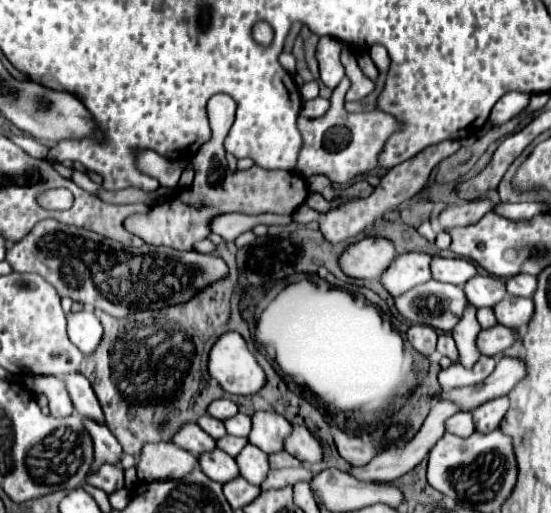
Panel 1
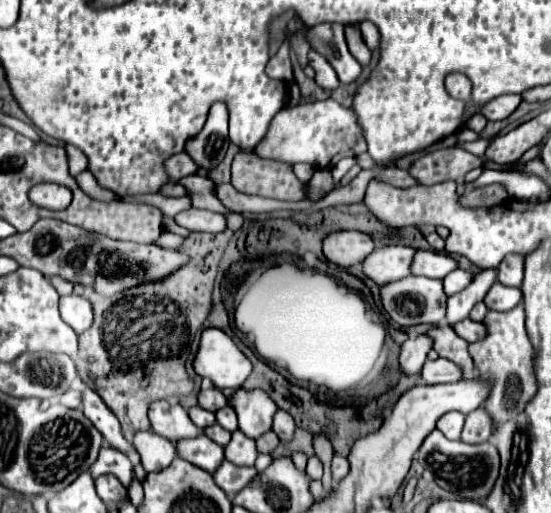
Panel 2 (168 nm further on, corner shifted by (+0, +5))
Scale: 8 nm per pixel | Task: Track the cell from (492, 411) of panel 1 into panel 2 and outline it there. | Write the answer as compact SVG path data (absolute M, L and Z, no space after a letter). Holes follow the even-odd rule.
M479 407L465 417L461 441L469 443L469 445L479 445L491 437L491 431L493 431L493 421L491 421L489 413L483 407Z

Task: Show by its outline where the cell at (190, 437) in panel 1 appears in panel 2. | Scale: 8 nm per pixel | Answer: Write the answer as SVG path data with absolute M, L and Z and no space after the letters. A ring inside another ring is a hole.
M165 399L155 401L149 405L149 421L151 421L151 429L169 439L169 441L177 441L177 439L187 439L187 437L197 437L199 429L193 425L193 421L189 419L187 411L177 405L177 403L169 403Z

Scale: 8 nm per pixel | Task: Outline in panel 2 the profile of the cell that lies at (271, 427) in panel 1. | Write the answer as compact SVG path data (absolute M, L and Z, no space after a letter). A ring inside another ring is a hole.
M237 389L229 397L229 405L235 409L239 419L239 429L247 437L257 439L261 433L271 429L277 405L263 389L251 389L251 391Z

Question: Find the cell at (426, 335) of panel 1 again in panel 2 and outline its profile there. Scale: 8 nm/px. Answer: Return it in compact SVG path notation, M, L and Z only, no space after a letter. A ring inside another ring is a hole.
M417 335L417 337L409 337L403 345L401 345L401 353L399 353L399 365L403 369L405 375L417 375L427 359L427 353L431 349L431 341L427 335Z

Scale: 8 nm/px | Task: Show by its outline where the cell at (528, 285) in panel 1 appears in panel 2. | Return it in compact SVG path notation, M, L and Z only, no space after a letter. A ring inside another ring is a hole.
M509 255L501 265L497 267L497 281L507 287L521 287L523 281L523 257L521 255Z

